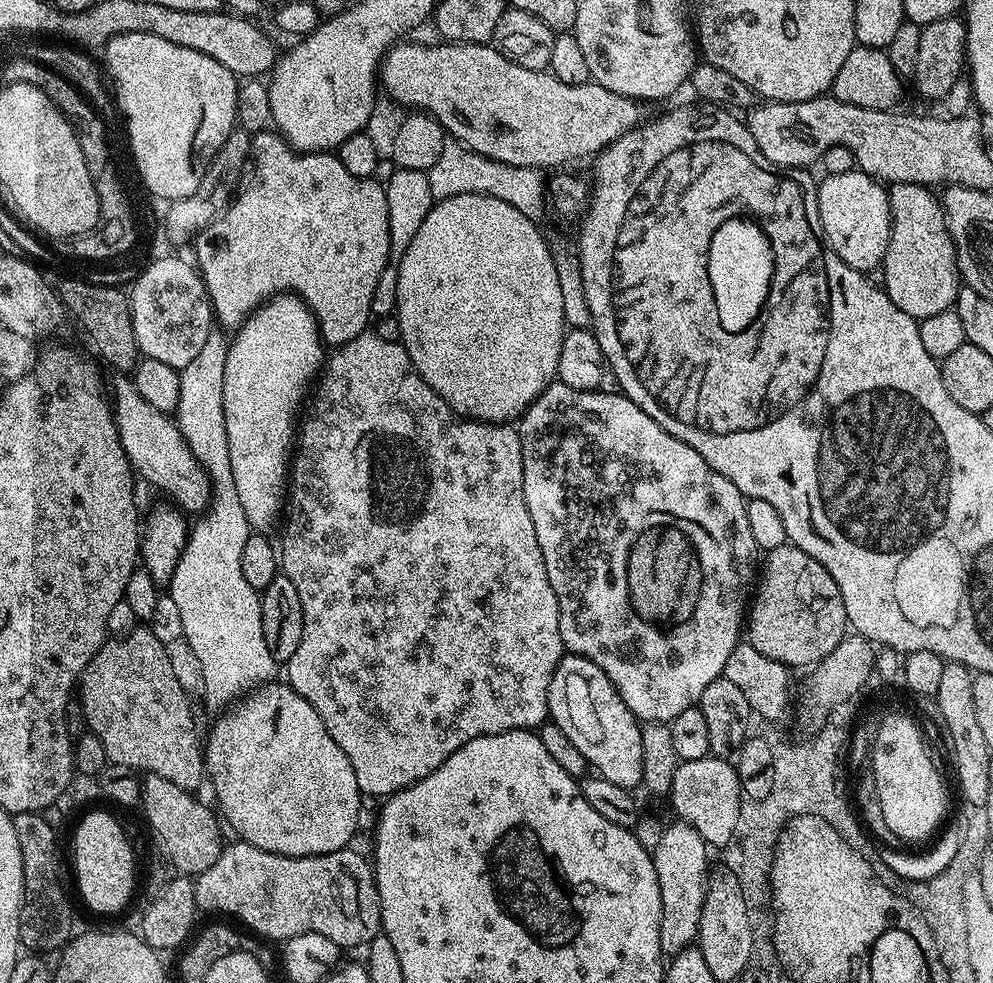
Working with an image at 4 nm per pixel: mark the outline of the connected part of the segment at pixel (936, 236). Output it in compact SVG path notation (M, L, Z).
M894 184L887 189L892 229L884 255L882 287L898 310L910 314L918 322L930 318L930 314L942 314L942 310L952 308L962 287L960 268L956 264L956 248L952 245L948 224L944 220L944 205L928 192L931 191L922 184Z

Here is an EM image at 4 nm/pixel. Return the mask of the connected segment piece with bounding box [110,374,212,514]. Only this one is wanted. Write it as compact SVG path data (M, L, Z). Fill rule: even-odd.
M120 374L115 377L112 388L110 384L110 403L112 405L112 415L116 418L116 429L122 442L122 450L126 454L128 461L132 463L132 471L137 477L140 476L148 484L153 484L156 488L161 488L169 496L171 503L185 514L199 514L208 507L212 498L212 484L208 480L208 475L204 473L203 466L194 458L190 446L182 438L180 428L175 419L169 413L154 410L150 402L146 402L138 394L135 384L127 375Z

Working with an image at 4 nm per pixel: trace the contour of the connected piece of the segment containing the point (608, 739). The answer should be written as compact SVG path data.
M561 656L552 675L548 691L548 715L578 746L589 765L614 786L629 790L641 787L642 776L642 724L622 702L618 690L606 674L585 656Z

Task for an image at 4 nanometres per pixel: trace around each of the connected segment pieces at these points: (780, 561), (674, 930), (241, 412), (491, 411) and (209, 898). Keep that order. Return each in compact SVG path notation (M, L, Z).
M789 542L765 555L760 575L748 608L746 618L746 638L760 654L765 654L775 661L782 661L790 668L795 666L816 665L824 660L838 646L848 632L848 616L841 591L829 572L816 559L811 558L804 550Z
M672 822L669 828L665 827L657 848L651 851L654 874L658 874L658 894L662 894L660 950L665 957L676 956L697 939L710 875L708 852L710 845L704 841L702 834L683 822Z
M277 294L272 299L264 301L239 328L235 329L234 335L231 337L226 354L226 374L222 374L222 410L226 418L226 442L230 446L230 470L234 470L234 490L238 490L238 502L242 502L242 510L246 512L246 518L253 529L268 530L264 528L270 527L276 519L278 519L277 521L281 519L282 509L286 504L286 481L290 476L290 453L293 451L294 437L298 432L296 411L299 410L300 403L302 403L301 408L305 403L304 391L307 390L308 383L310 383L310 388L313 381L317 379L325 360L326 348L320 339L320 326L316 322L314 314L304 305L299 296L291 294Z
M460 194L458 197L448 197L445 200L437 200L433 204L426 220L418 229L418 234L410 241L410 246L402 256L400 269L398 270L397 280L397 302L394 315L400 321L400 338L404 348L410 354L410 362L414 362L414 366L418 370L418 374L423 378L429 386L448 403L453 412L464 418L479 420L486 424L506 424L515 421L523 416L525 410L534 403L534 401L544 393L545 388L557 379L556 371L558 370L558 354L562 354L562 342L564 341L564 333L566 331L566 323L563 316L562 293L561 287L558 286L558 273L555 270L554 258L552 257L552 248L550 244L544 241L544 236L539 232L537 221L531 220L522 214L520 210L510 206L508 202L502 202L499 198L483 196L482 194Z
M235 842L221 851L218 862L214 862L214 866L210 866L210 870L199 873L195 877L194 883L196 885L196 906L197 909L208 912L225 912L228 916L237 916L242 923L248 928L253 928L257 932L256 936L260 938L267 938L269 941L280 940L279 942L286 942L291 936L298 934L306 934L313 932L314 934L322 934L326 938L330 938L330 942L334 942L342 950L348 950L355 944L363 945L365 942L373 940L375 936L381 931L380 927L380 899L378 898L378 890L376 889L376 878L374 875L373 865L360 852L352 852L351 847L343 848L337 852L331 852L325 856L283 856L282 854L274 854L266 850L258 850L258 846L253 844L246 844L243 842Z

